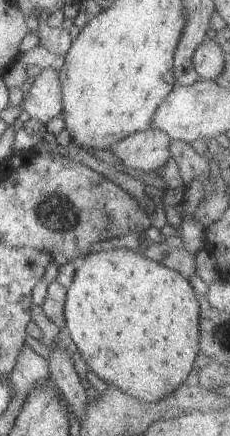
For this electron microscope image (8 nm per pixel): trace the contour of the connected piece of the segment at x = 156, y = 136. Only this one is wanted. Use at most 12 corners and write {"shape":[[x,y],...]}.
{"shape":[[148,128],[110,151],[127,168],[153,172],[169,160],[171,137]]}

